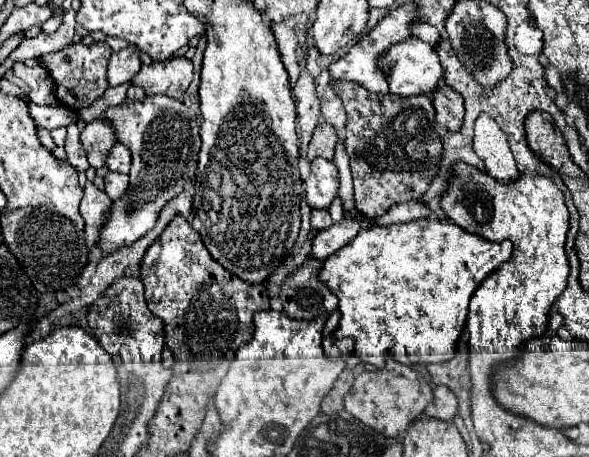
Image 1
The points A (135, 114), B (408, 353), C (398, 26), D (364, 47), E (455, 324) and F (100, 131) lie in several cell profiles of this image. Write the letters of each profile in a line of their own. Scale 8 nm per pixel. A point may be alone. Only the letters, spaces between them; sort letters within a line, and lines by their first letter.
A
B E
C D
F

